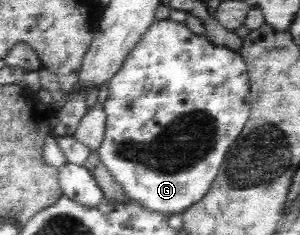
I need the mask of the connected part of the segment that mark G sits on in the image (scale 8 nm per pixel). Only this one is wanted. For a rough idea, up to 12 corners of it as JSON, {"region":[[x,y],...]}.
{"region":[[156,20],[110,79],[97,150],[167,219],[252,110],[240,53]]}

